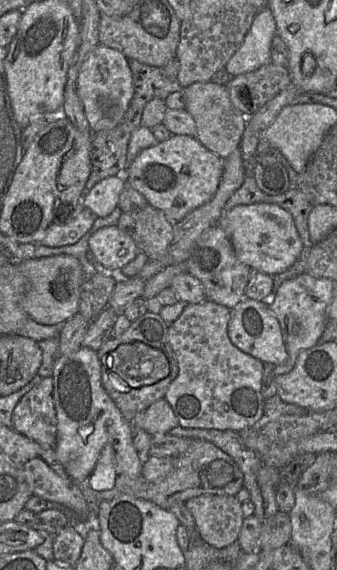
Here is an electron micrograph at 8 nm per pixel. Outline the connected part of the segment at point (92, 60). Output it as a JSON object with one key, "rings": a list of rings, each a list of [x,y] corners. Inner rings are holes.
{"rings":[[[98,44],[89,52],[79,69],[76,91],[83,105],[85,118],[94,133],[114,128],[129,107],[134,85],[127,60],[118,50]]]}

